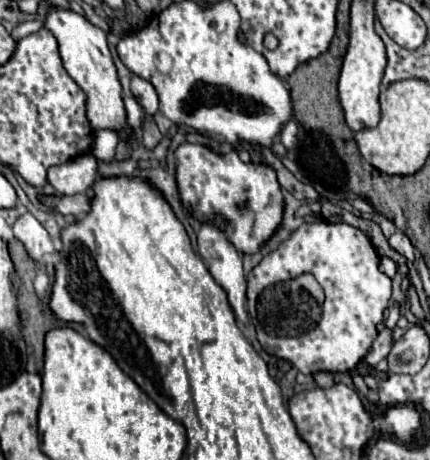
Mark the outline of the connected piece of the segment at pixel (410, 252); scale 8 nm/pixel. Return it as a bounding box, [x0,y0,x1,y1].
[388,232,414,260]

